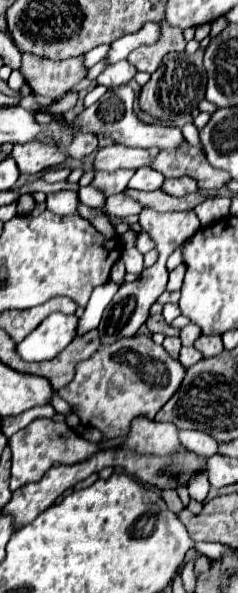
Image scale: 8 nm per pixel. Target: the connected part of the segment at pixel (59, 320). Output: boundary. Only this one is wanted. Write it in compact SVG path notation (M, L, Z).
M50 314L36 330L32 330L20 344L16 344L16 352L28 362L50 360L76 338L78 322L80 318L76 314Z

